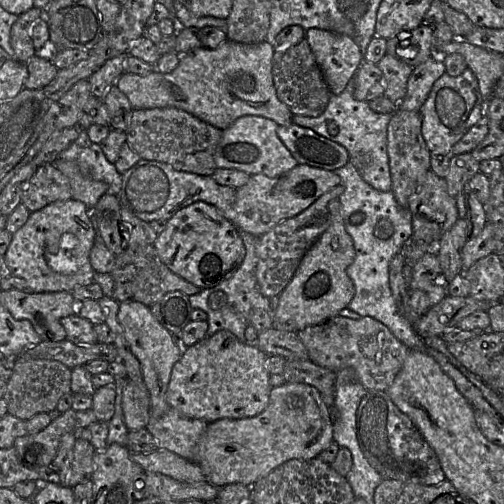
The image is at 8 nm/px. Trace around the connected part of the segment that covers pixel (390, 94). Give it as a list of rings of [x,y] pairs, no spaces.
[[[386,53],[377,63],[385,79],[384,96],[396,105],[404,98],[413,67]]]

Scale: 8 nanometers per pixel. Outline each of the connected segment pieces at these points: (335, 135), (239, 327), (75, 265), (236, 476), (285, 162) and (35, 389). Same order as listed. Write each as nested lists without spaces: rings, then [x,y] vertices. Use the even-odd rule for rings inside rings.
[[[355,75],[349,80],[342,93],[331,95],[325,111],[320,116],[293,115],[292,122],[339,143],[348,150],[350,157],[369,155],[370,163],[359,171],[362,178],[374,189],[388,192],[392,188],[392,180],[387,152],[387,133],[392,114],[374,112],[368,102],[354,98],[354,90]]]
[[[239,230],[239,234],[245,245],[245,257],[239,268],[233,273],[233,275],[227,280],[222,281],[218,285],[211,288],[204,288],[199,293],[190,295],[189,302],[193,309],[201,309],[208,315],[208,330],[207,336],[215,334],[219,330],[229,330],[232,332],[240,341],[246,342],[245,329],[248,325],[249,316],[252,311],[265,310],[274,317],[274,311],[270,305],[270,298],[262,295],[256,278],[256,265],[257,256],[255,253],[256,241],[260,236],[255,236],[251,233]],[[215,291],[223,291],[227,295],[227,303],[220,310],[212,309],[208,304],[209,296]]]
[[[68,199],[48,204],[31,212],[26,223],[12,235],[4,254],[11,276],[22,278],[28,292],[71,292],[74,288],[94,281],[90,252],[95,231],[85,203]]]
[[[286,382],[271,389],[268,406],[259,415],[209,423],[192,462],[202,469],[205,480],[218,488],[229,484],[251,487],[289,460],[317,457],[332,441],[333,410],[325,404],[321,392],[305,383]]]
[[[246,115],[236,119],[231,126],[222,130],[221,139],[214,156],[217,168],[234,168],[250,175],[263,174],[270,178],[293,169],[298,165],[298,162],[279,139],[277,135],[278,126],[273,120],[261,116]]]
[[[16,359],[3,399],[7,414],[27,421],[37,414],[54,412],[60,398],[69,393],[71,369],[66,365],[56,360]]]

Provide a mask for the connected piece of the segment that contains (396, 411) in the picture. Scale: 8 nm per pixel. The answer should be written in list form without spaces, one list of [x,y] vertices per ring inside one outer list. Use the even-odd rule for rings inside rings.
[[[367,391],[356,416],[356,434],[360,449],[368,463],[383,479],[394,479],[422,485],[436,485],[446,479],[436,453],[423,438],[411,419],[392,402],[386,391]]]

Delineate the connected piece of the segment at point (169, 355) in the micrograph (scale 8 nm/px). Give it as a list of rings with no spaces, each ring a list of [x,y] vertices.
[[[137,301],[120,302],[117,319],[133,355],[139,360],[150,395],[151,417],[159,418],[171,408],[166,402],[166,392],[172,369],[180,360],[182,349],[173,342],[172,334],[151,313],[150,306]]]

